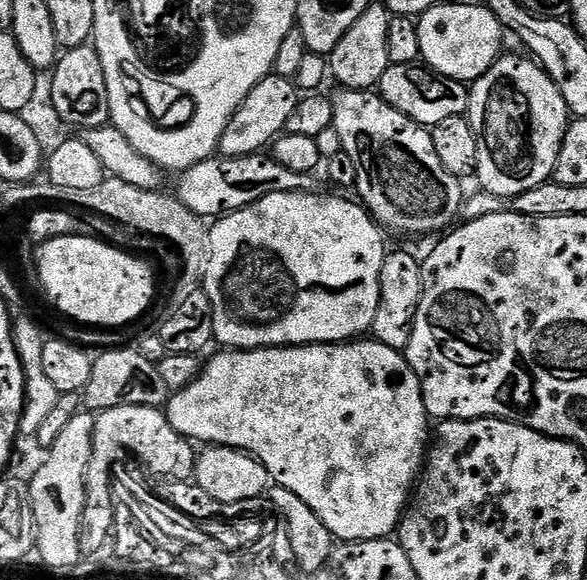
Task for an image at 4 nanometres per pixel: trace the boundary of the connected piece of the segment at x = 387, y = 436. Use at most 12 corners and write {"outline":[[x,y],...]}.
{"outline":[[377,340],[223,349],[166,419],[251,454],[339,543],[389,539],[428,457]]}

